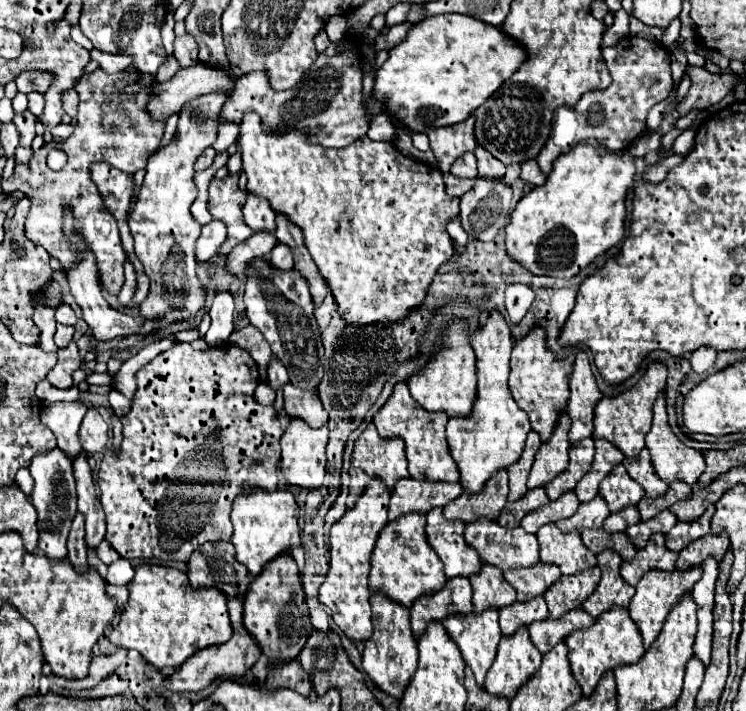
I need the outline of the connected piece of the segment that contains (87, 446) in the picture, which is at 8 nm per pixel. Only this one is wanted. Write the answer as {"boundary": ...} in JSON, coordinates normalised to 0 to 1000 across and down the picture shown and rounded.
{"boundary":[[[119,577],[109,594],[109,605],[106,605],[106,619],[111,633],[122,641],[122,639],[133,639],[141,633],[143,619],[146,619],[146,599],[138,591],[138,585],[133,582],[133,577]]]}

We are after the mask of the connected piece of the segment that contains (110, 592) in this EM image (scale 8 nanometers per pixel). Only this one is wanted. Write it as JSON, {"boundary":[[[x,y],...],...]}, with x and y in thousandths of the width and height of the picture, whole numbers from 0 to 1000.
{"boundary":[[[143,821],[141,833],[143,833],[143,838],[149,838],[149,841],[157,844],[160,855],[168,852],[168,847],[170,847],[170,827],[168,824],[149,824],[149,821]]]}

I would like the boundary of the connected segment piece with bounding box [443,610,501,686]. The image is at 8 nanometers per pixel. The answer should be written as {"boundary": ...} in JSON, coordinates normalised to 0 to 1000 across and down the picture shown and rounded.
{"boundary":[[[650,858],[645,864],[607,864],[594,872],[599,895],[613,906],[623,934],[631,940],[637,956],[647,965],[650,948],[658,940],[672,900],[666,875],[666,858]]]}

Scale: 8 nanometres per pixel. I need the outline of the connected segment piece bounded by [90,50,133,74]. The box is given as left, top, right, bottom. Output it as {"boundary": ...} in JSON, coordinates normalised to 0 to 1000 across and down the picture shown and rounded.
{"boundary":[[[122,70],[121,79],[125,84],[133,87],[135,98],[141,98],[143,104],[154,104],[154,101],[165,101],[170,93],[178,90],[176,79],[160,79],[160,76],[141,76],[133,70]]]}

